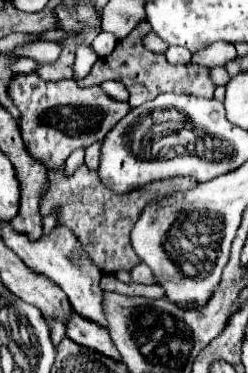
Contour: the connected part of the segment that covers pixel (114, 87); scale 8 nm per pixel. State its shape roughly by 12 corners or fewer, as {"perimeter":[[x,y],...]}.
{"perimeter":[[102,83],[112,99],[128,101],[130,93],[122,83]]}

